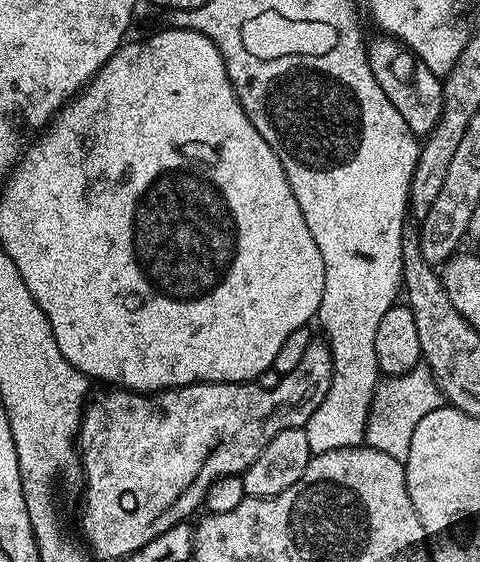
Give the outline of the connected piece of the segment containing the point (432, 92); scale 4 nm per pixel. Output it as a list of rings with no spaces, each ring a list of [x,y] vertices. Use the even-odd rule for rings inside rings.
[[[379,34],[375,41],[367,44],[367,61],[377,78],[377,86],[393,102],[397,114],[405,118],[405,126],[416,138],[426,138],[437,126],[443,113],[443,80],[433,74],[429,66],[416,60],[414,52],[398,38]]]

